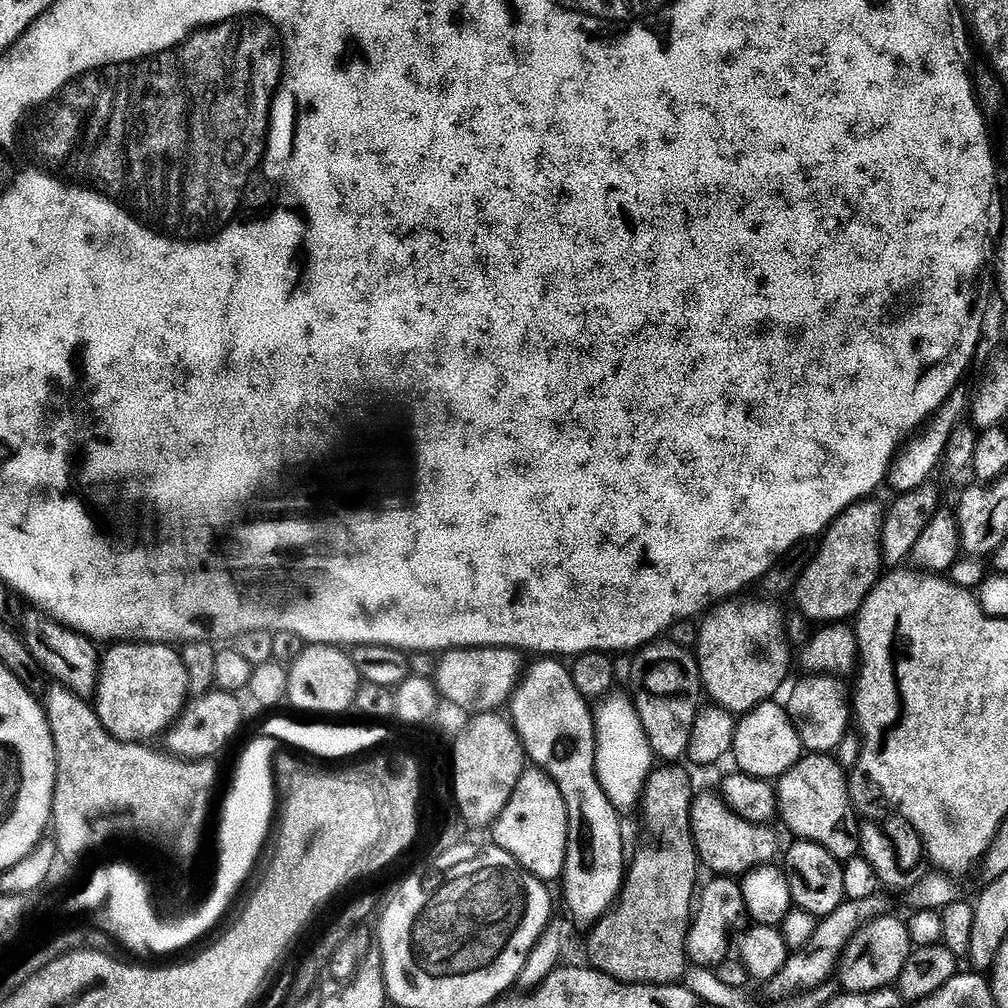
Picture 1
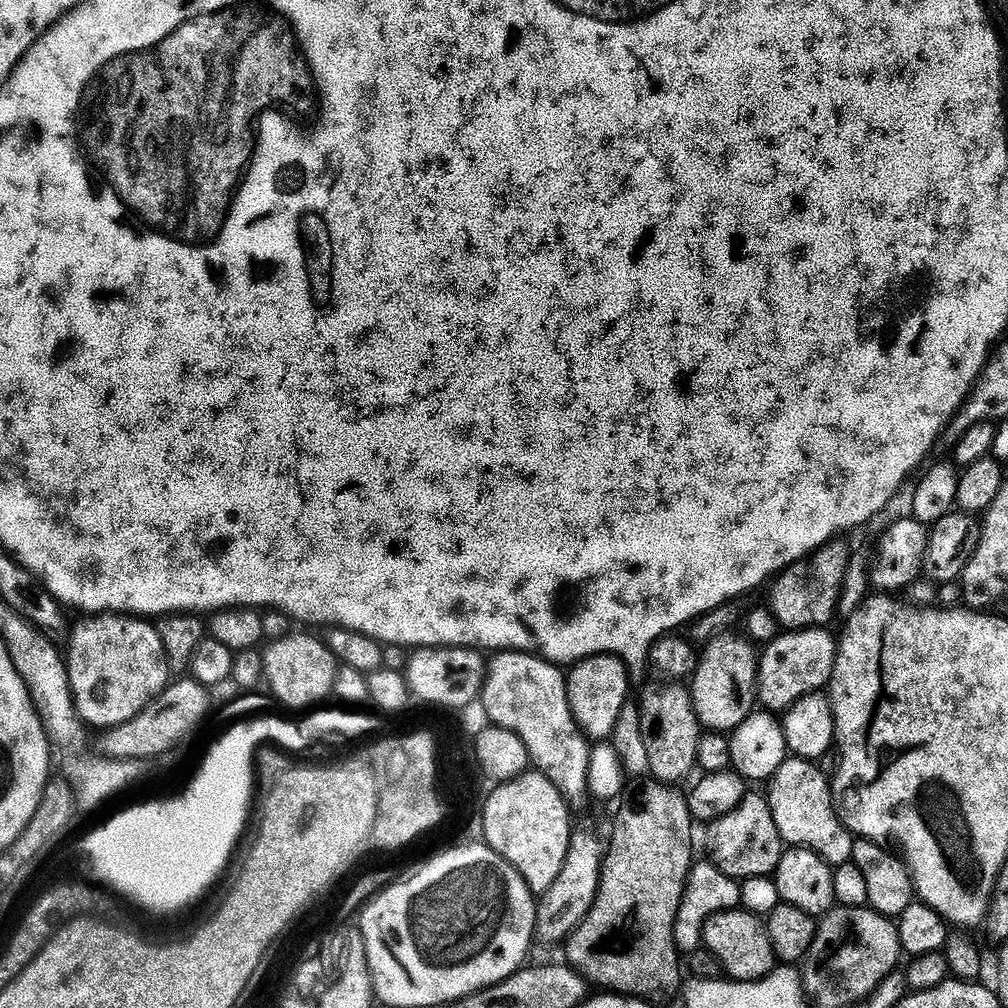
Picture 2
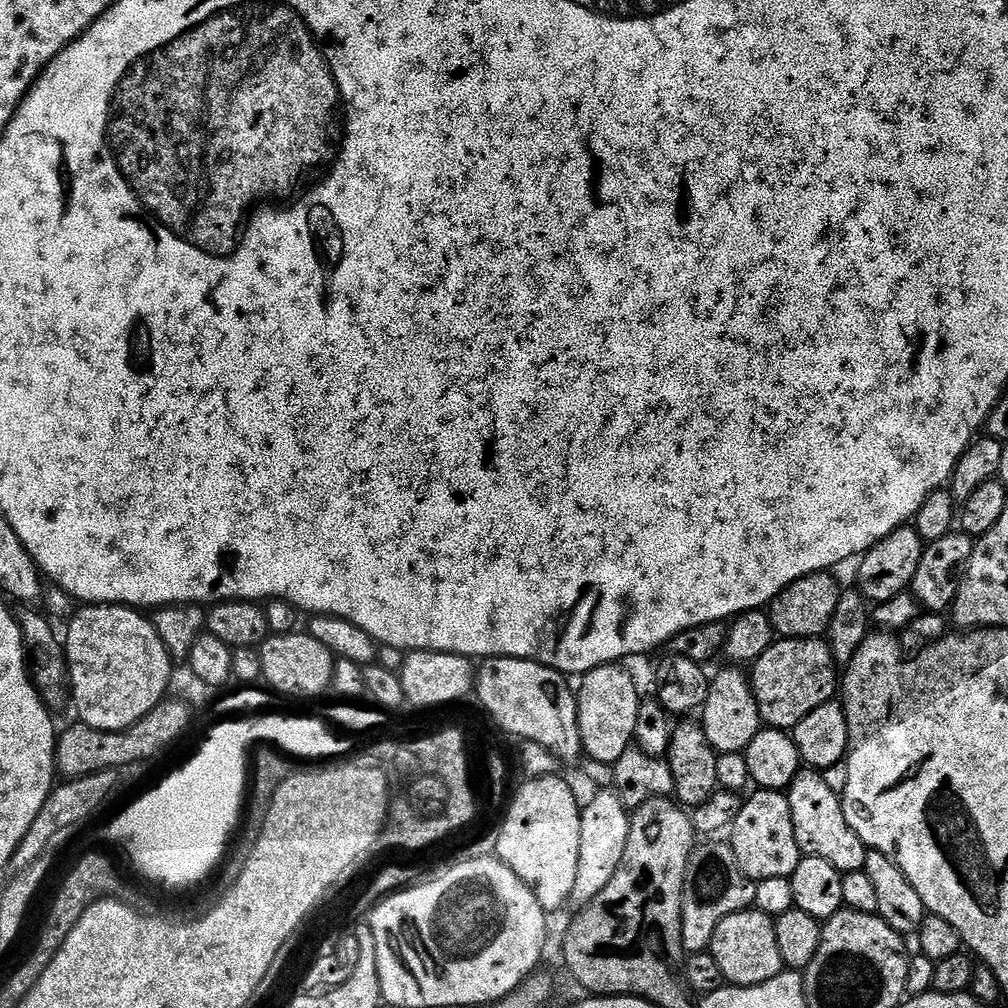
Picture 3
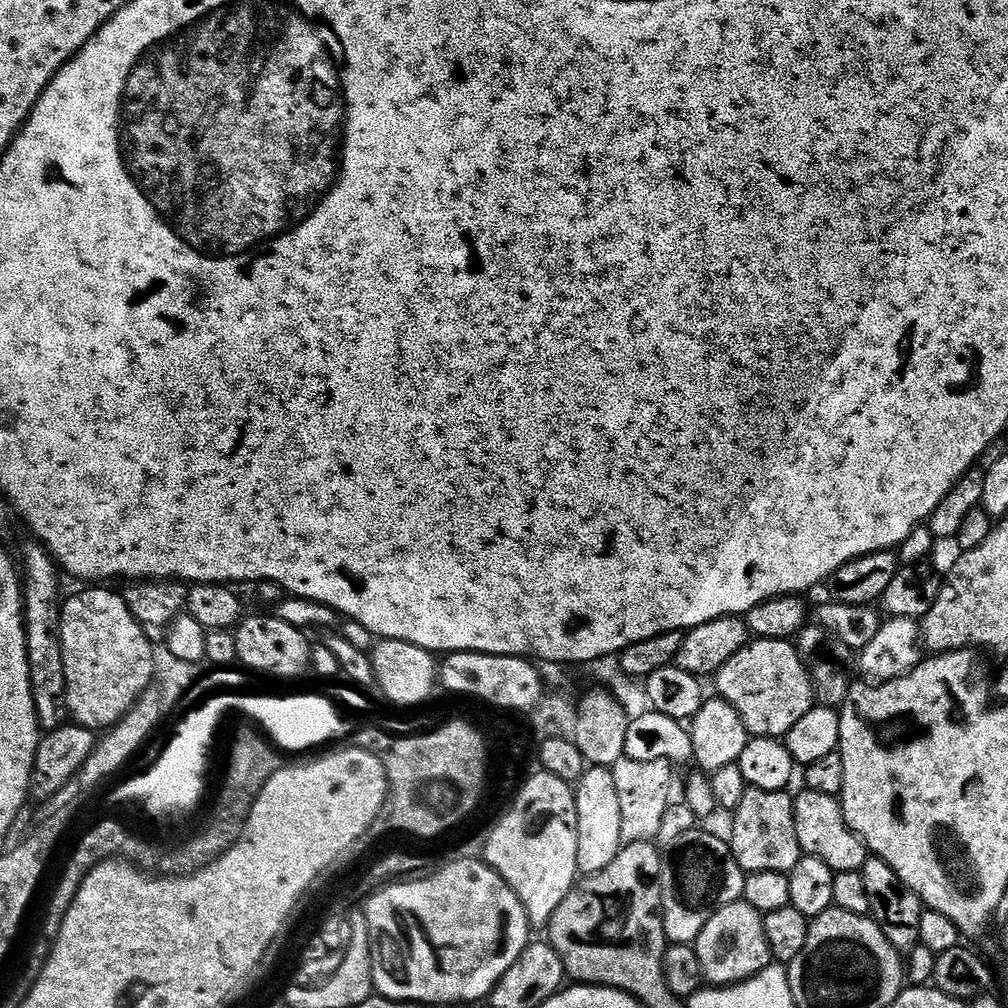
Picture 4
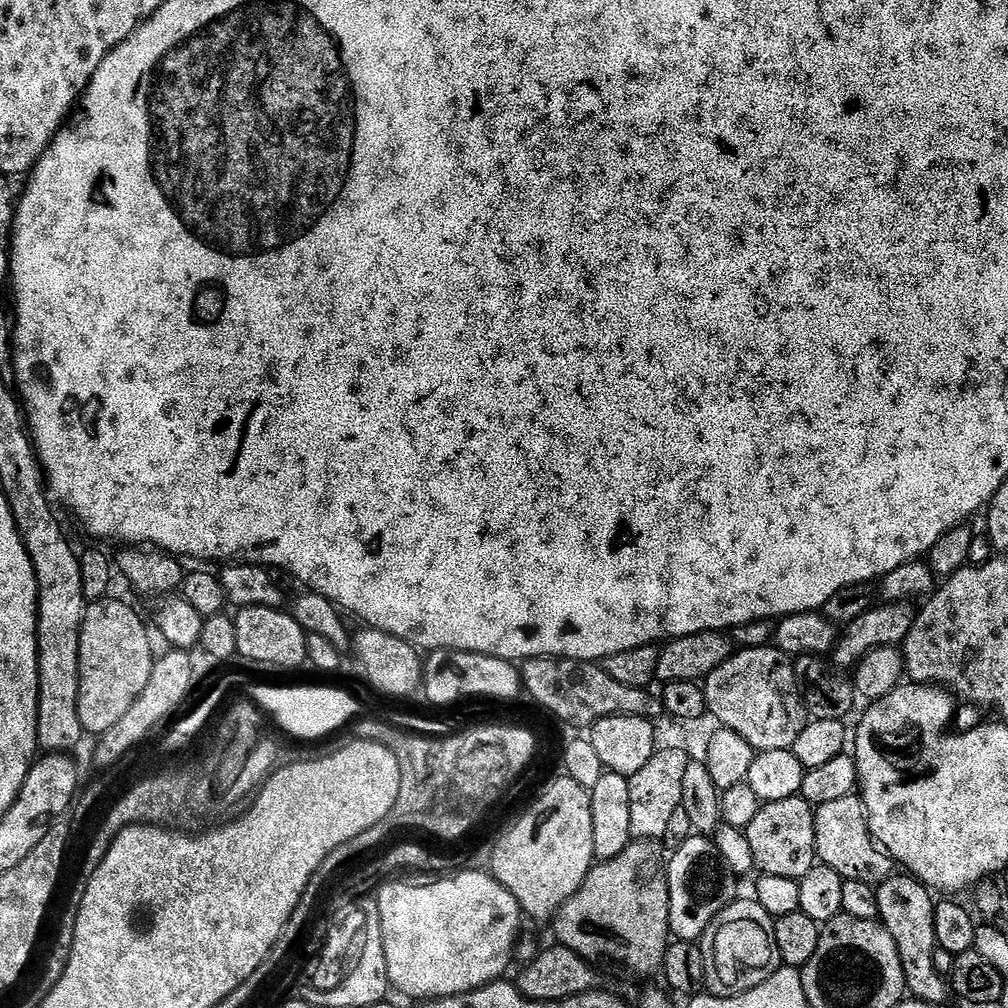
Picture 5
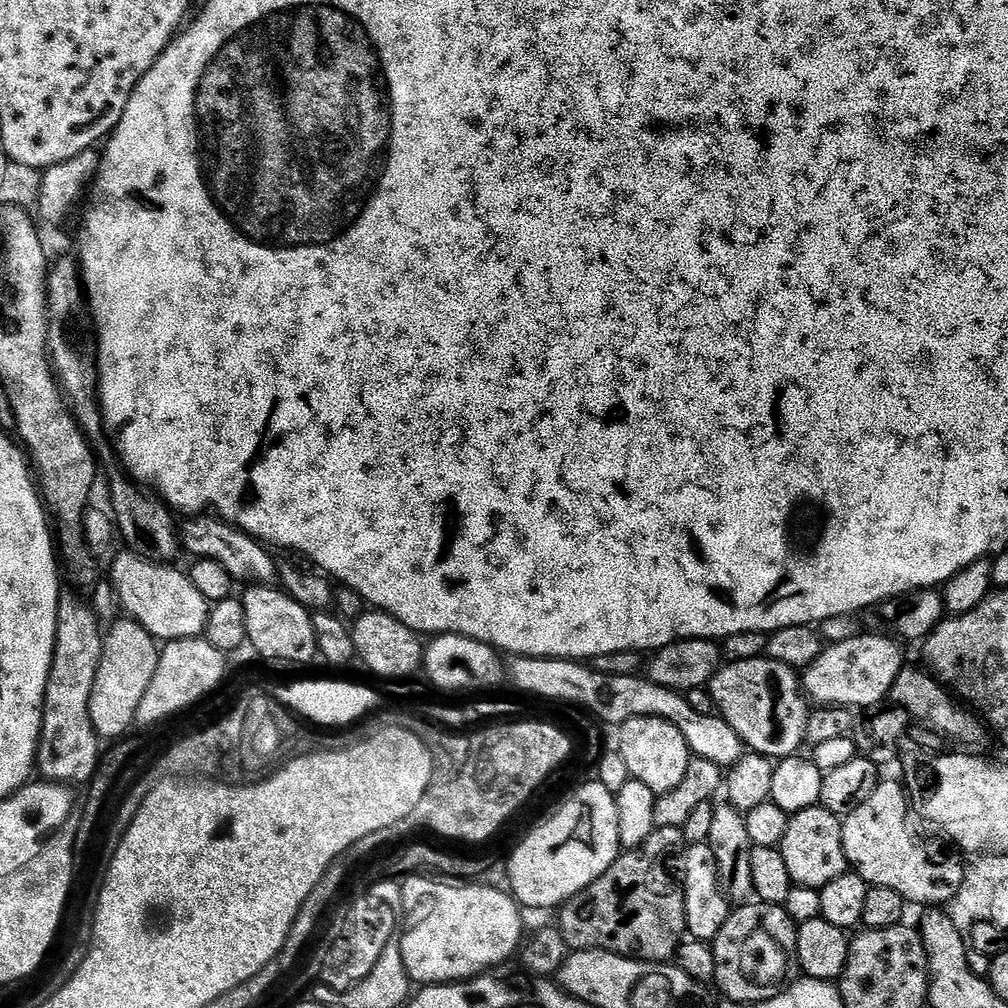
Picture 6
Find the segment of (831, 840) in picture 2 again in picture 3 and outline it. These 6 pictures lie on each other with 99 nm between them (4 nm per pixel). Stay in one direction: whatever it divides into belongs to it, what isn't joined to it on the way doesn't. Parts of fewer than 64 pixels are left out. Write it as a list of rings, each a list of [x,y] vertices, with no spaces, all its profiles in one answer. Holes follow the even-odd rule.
[[[801,770],[786,789],[789,814],[792,816],[792,836],[801,853],[830,862],[842,874],[863,869],[869,849],[850,830],[840,809],[837,789],[832,789],[816,770]]]

